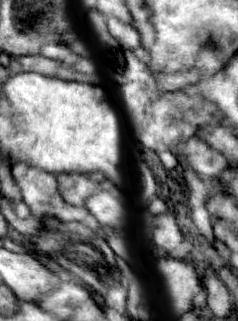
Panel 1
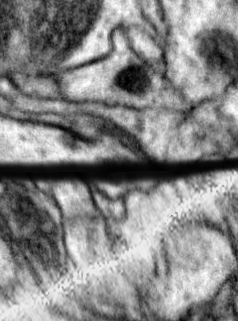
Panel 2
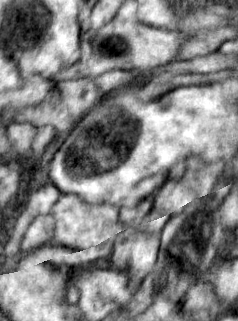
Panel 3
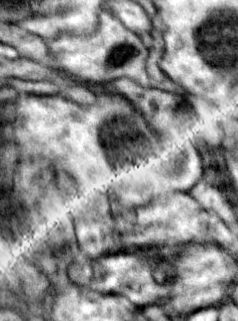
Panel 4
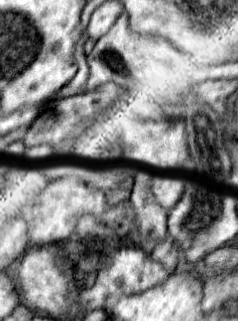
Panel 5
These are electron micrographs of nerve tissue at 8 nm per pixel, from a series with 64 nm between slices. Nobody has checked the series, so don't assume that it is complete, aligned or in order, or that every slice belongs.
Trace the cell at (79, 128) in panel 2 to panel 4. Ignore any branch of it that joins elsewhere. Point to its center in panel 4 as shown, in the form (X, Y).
(83, 96)

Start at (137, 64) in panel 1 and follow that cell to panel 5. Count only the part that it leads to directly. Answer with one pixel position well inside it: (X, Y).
(127, 59)

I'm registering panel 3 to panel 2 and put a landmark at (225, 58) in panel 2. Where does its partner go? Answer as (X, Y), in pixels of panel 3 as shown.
(23, 32)

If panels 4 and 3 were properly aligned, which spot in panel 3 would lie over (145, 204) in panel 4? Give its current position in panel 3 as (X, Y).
(108, 202)

